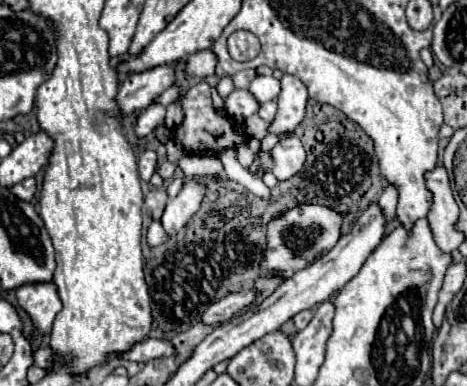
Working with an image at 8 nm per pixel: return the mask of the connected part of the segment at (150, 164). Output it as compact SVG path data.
M146 149L140 159L138 159L138 171L140 171L140 177L144 181L148 181L152 177L152 173L156 171L156 151L152 149Z

